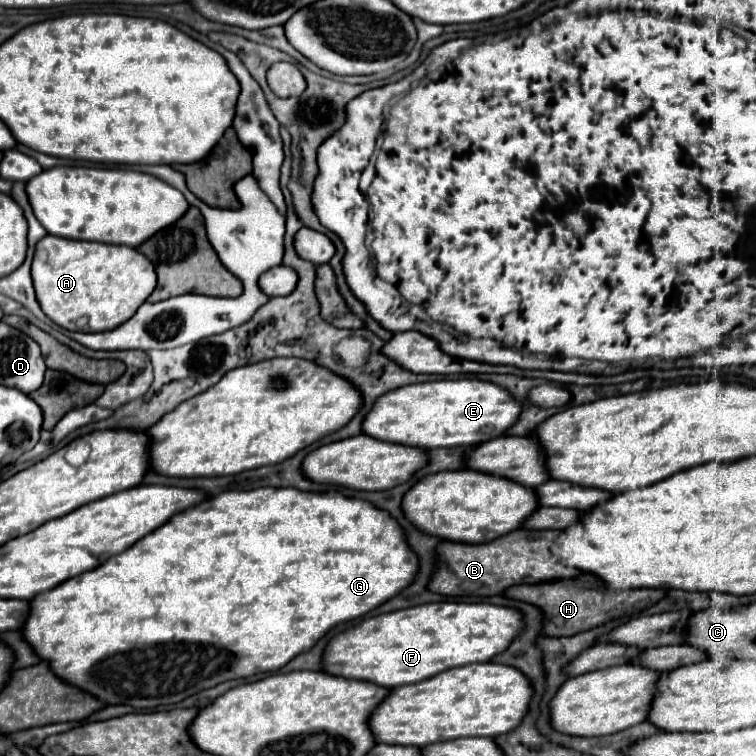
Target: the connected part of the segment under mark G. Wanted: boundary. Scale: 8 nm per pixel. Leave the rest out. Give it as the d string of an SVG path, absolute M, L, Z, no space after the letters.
M255 488L255 490L225 490L193 508L175 514L163 524L163 528L153 530L131 548L119 556L111 556L103 566L83 572L67 582L45 590L29 600L29 616L21 628L23 640L33 648L33 652L49 664L51 672L79 688L107 706L129 704L133 708L157 708L177 704L205 688L213 688L225 680L249 678L257 672L273 672L285 666L291 658L309 650L319 638L323 638L333 626L355 620L389 598L397 596L405 586L411 584L417 574L417 556L411 552L401 526L383 510L375 508L365 500L345 498L339 492L301 492L293 488Z

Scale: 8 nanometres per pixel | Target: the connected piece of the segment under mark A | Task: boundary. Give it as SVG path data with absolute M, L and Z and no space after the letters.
M47 234L37 242L33 266L33 286L37 292L37 300L41 310L59 326L75 332L103 332L113 330L119 324L127 322L137 308L151 296L157 284L155 266L139 254L135 248L129 246L113 246L113 244L99 244L99 242L83 242L83 240L67 240L59 236Z

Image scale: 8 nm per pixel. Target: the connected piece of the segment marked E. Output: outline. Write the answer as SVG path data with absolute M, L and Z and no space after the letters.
M435 380L423 384L409 384L379 396L367 412L361 432L365 436L417 446L423 450L475 446L501 436L519 418L521 404L507 394L507 390L481 380Z

